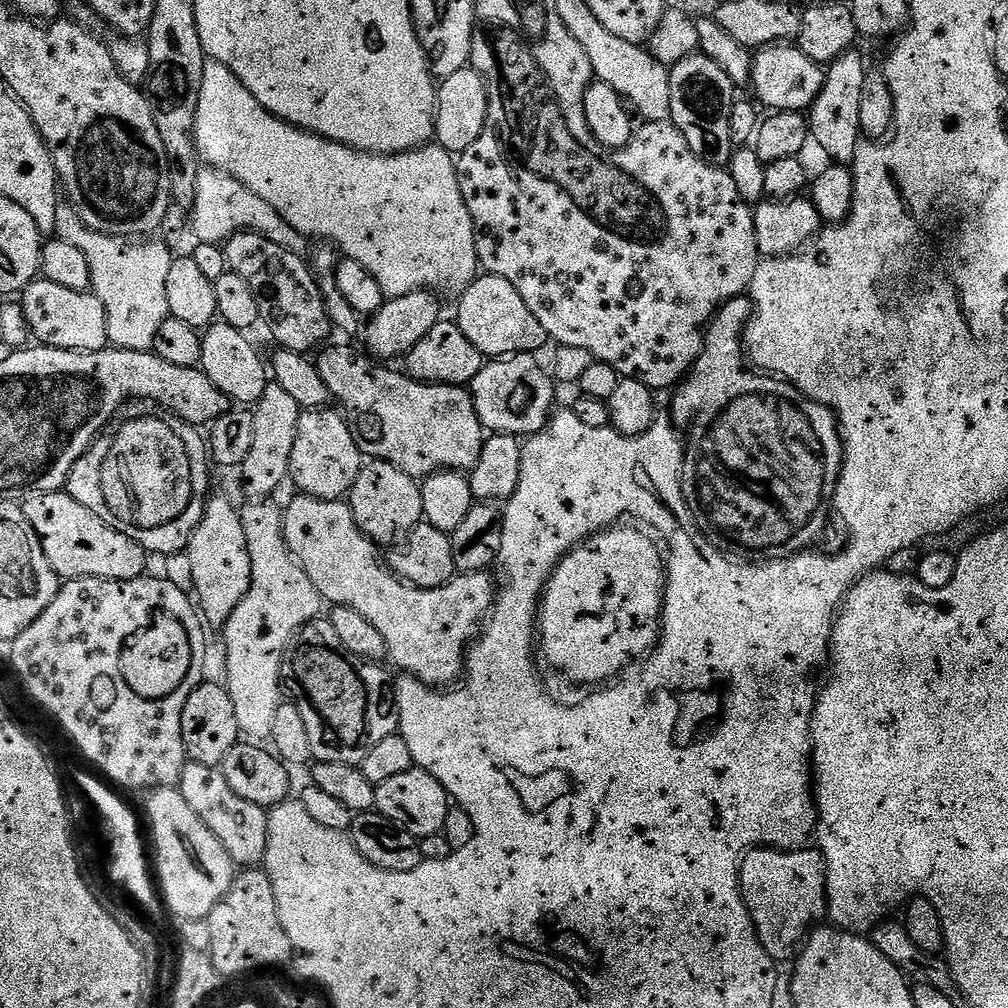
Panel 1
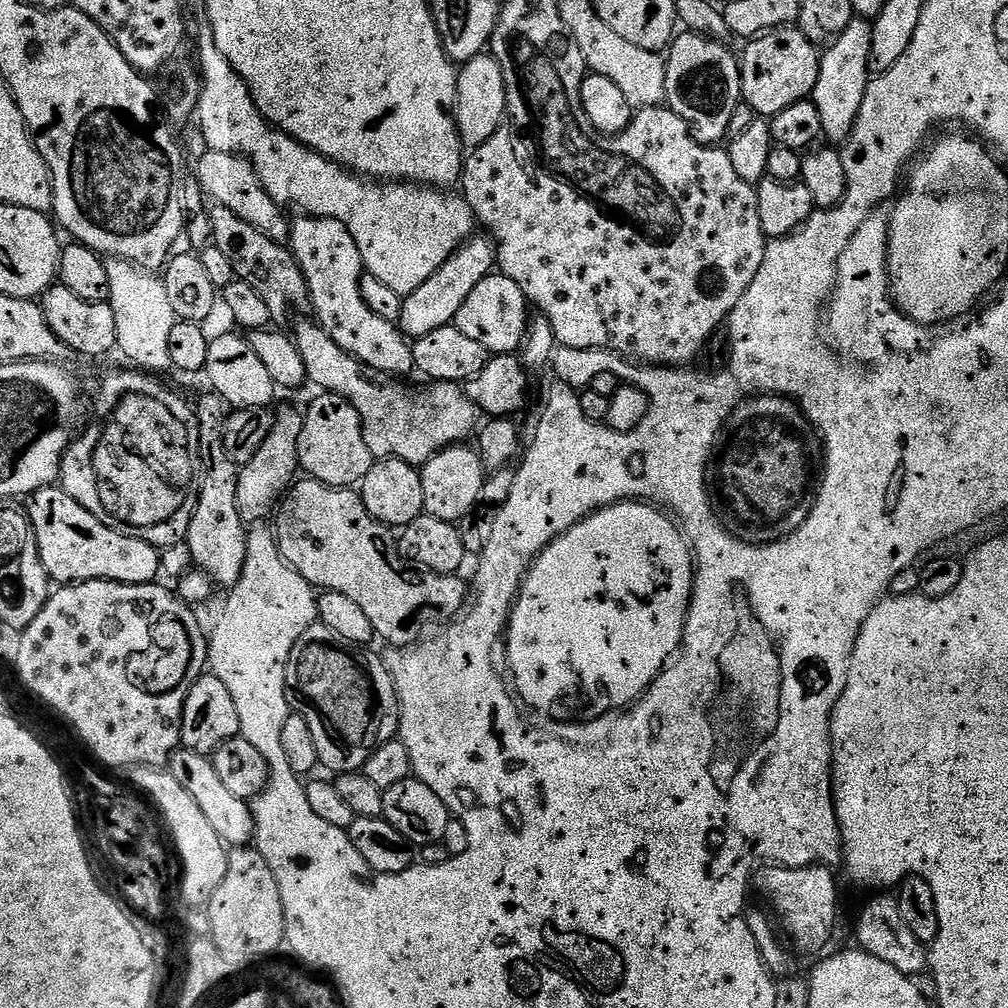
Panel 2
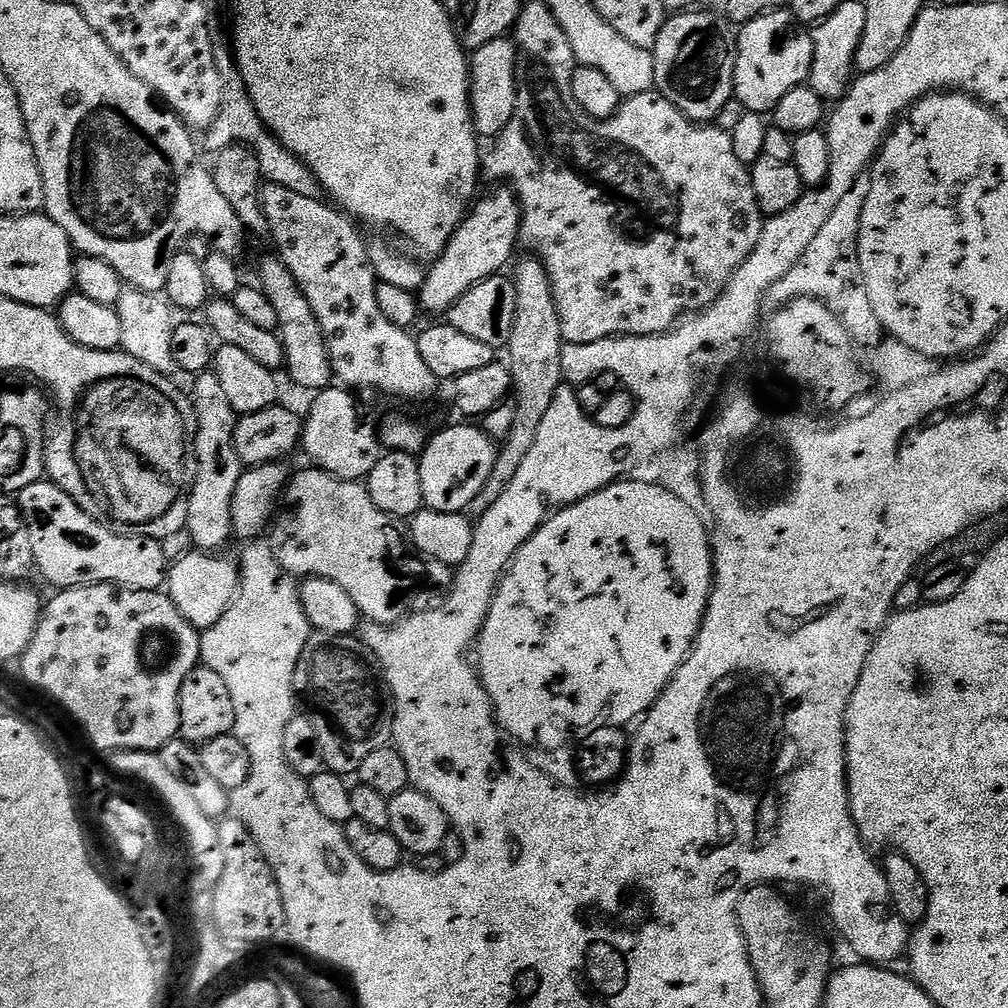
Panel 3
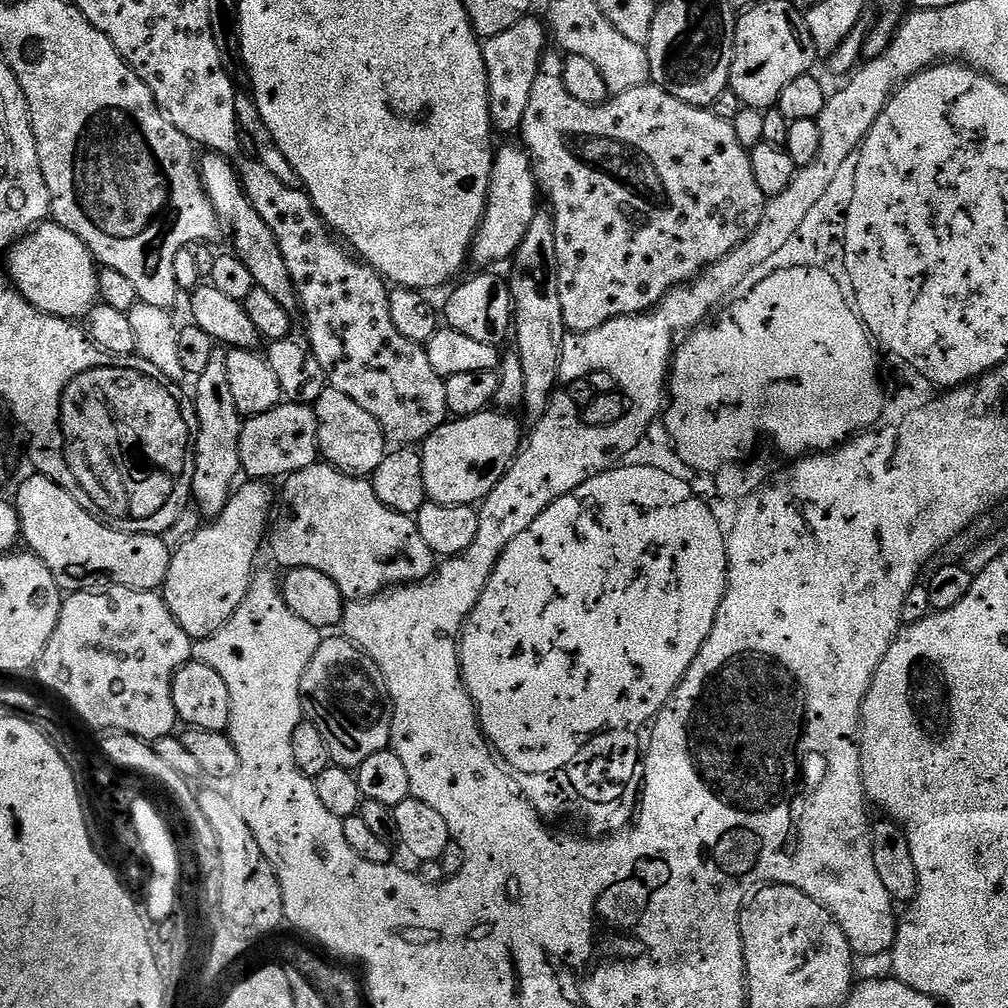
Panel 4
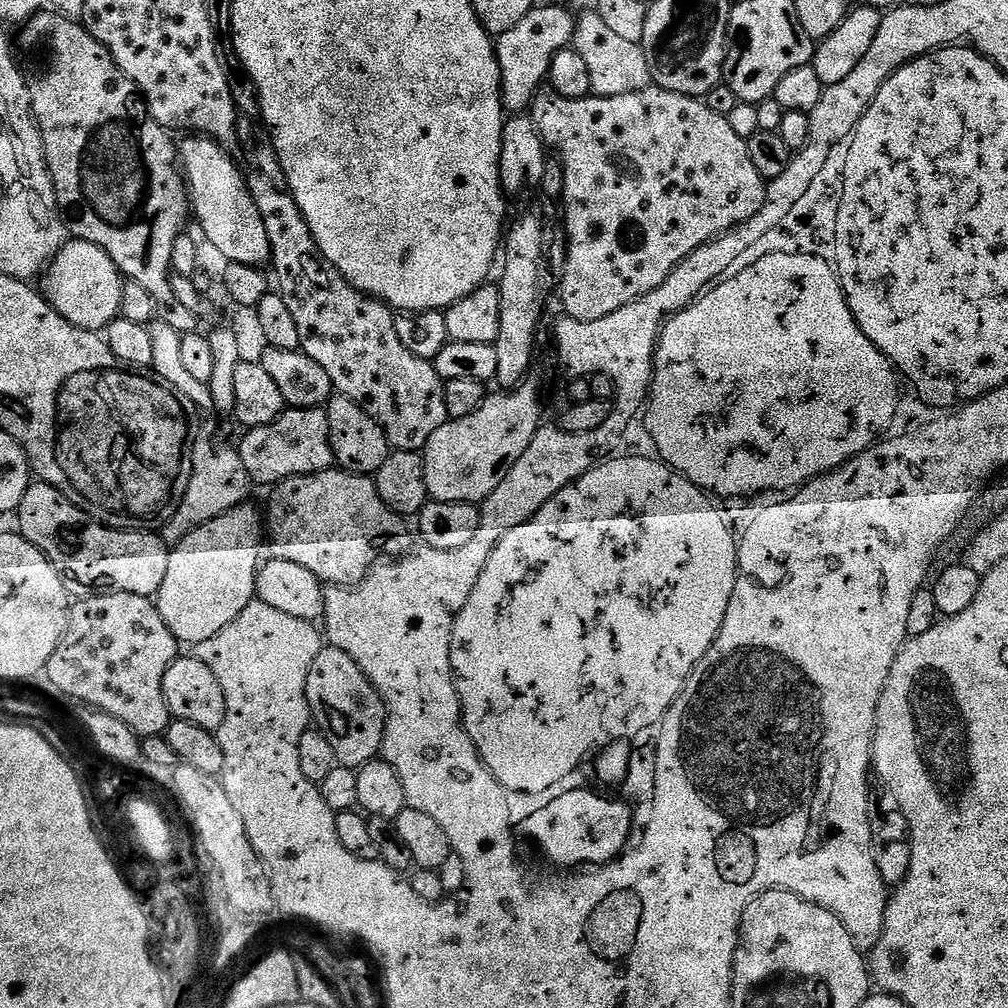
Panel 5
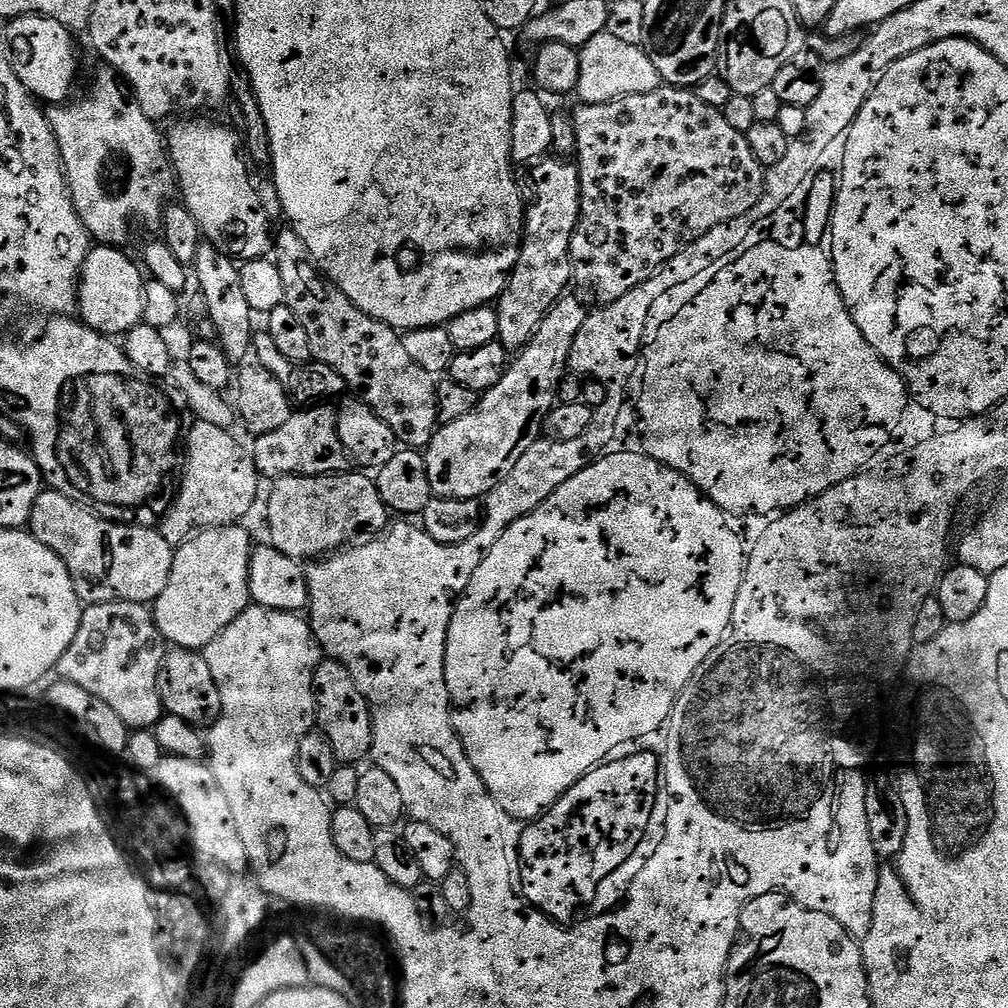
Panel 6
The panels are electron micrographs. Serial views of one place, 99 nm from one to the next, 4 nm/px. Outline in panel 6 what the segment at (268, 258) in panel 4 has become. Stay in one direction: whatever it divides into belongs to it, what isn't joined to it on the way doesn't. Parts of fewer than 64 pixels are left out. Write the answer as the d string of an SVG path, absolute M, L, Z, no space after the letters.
M208 118L181 119L166 134L178 192L184 195L182 203L194 214L203 239L222 254L240 262L267 257L274 248L273 233L268 233L270 212L262 206L254 179L248 173L250 164L242 155L241 135L204 119Z

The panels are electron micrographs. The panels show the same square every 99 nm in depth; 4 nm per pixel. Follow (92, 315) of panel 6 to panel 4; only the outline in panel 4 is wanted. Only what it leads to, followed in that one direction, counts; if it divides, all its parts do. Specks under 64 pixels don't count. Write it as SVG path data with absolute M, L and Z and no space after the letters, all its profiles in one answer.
M44 222L38 228L29 232L7 253L8 265L6 271L8 279L26 302L30 302L40 312L51 316L57 316L63 320L79 321L87 316L91 308L96 307L100 300L100 274L98 265L92 258L92 251L70 230L66 230L61 224Z

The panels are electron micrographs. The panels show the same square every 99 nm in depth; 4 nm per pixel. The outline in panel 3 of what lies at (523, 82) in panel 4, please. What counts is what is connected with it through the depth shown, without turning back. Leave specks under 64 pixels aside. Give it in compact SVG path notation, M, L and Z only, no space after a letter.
M511 39L486 42L486 46L475 49L470 56L470 106L472 107L472 124L477 137L495 138L502 135L510 118L514 118L516 105L516 77L518 75L518 49Z

